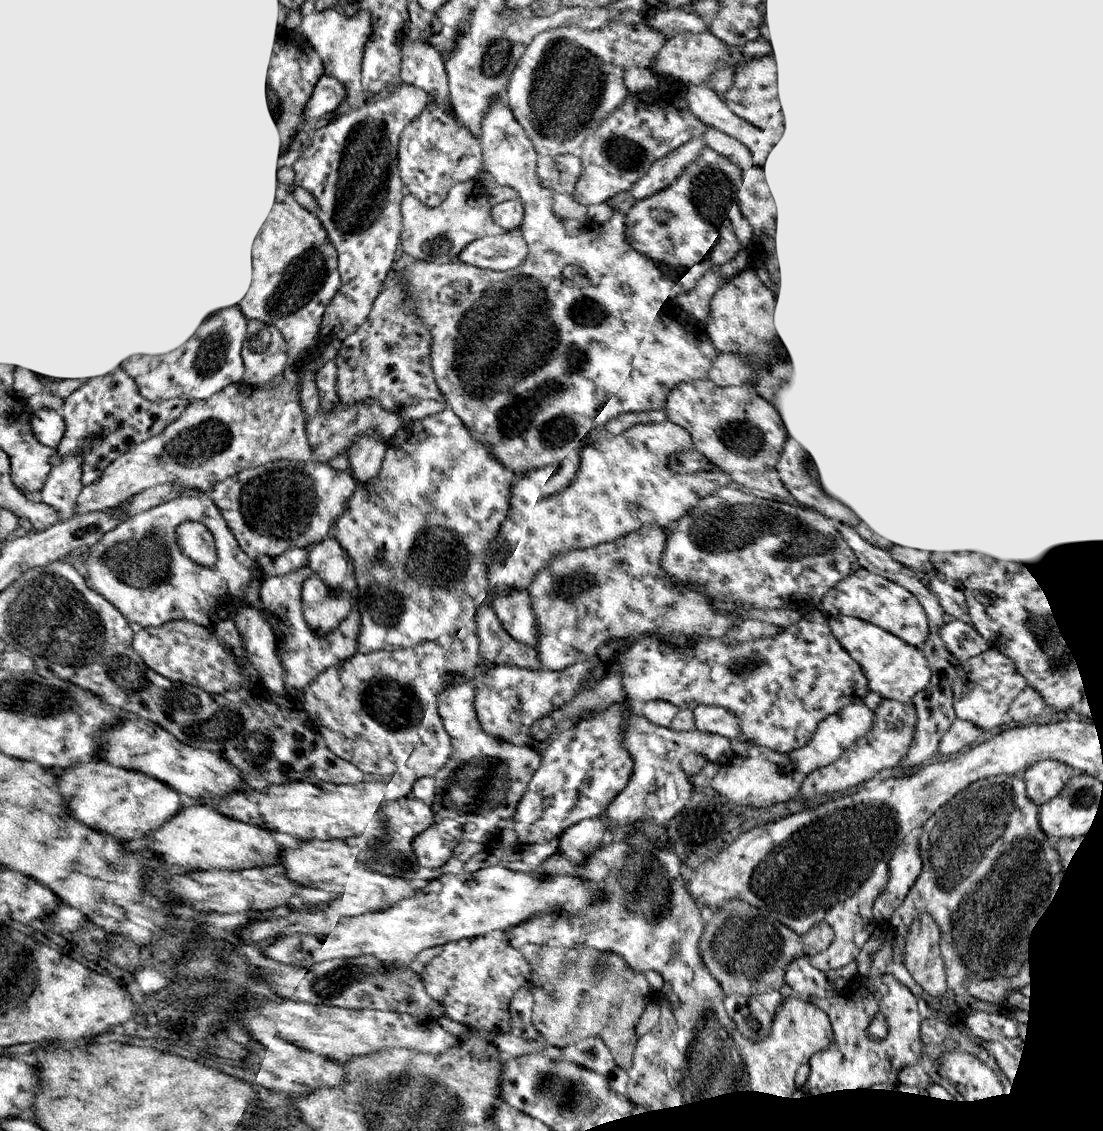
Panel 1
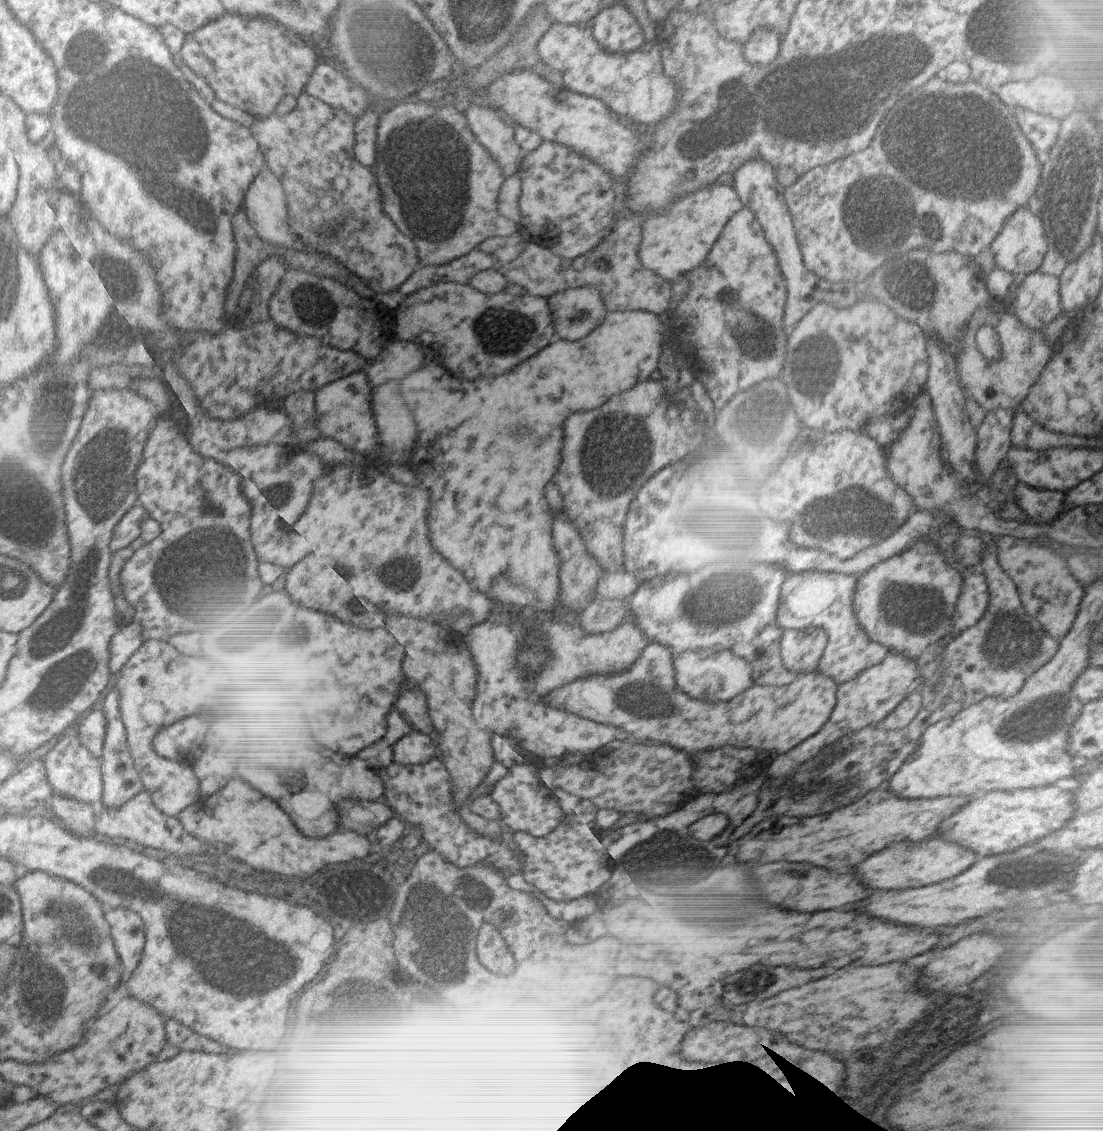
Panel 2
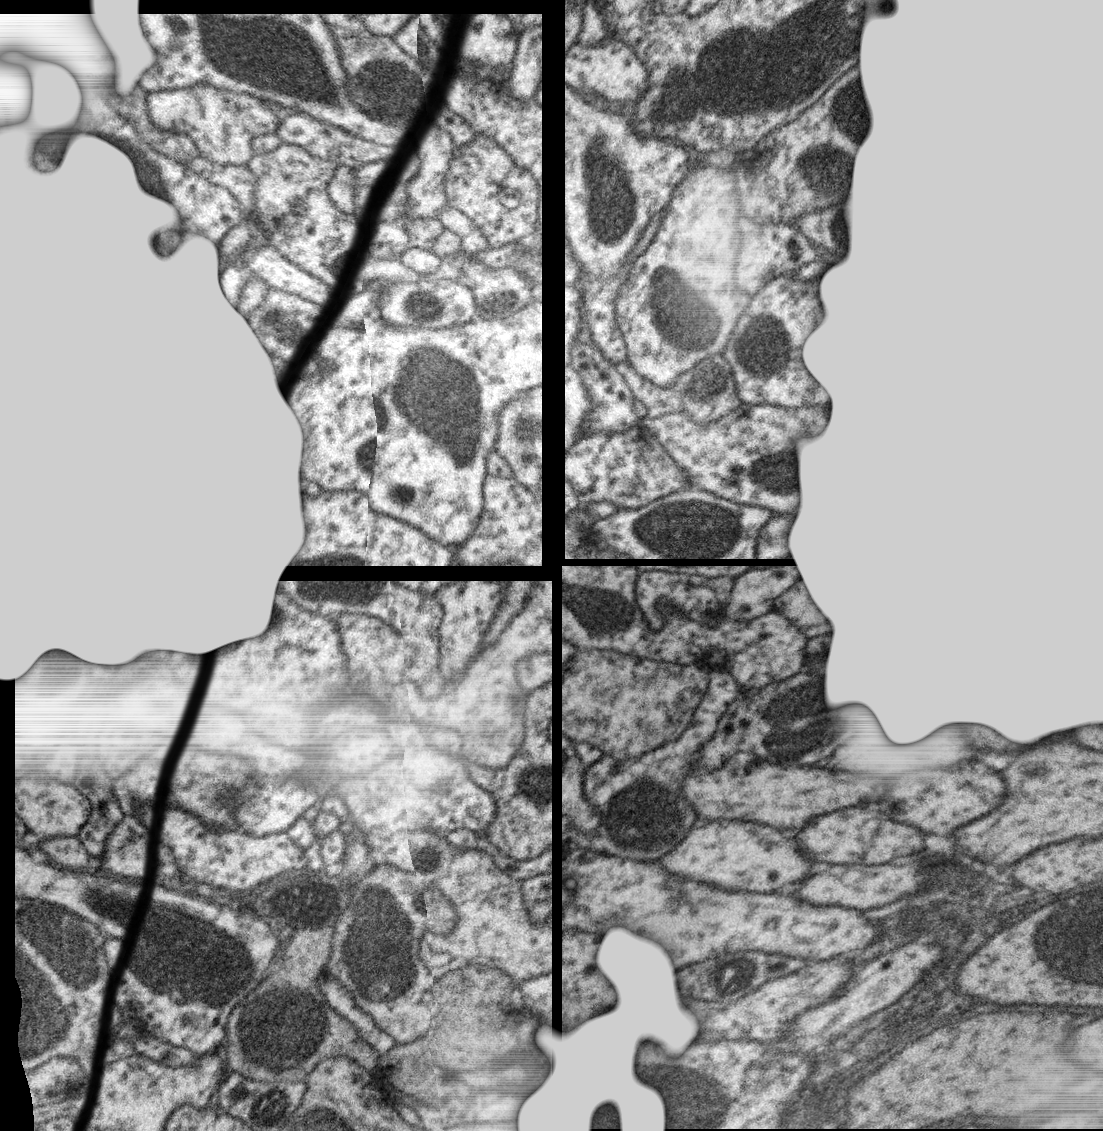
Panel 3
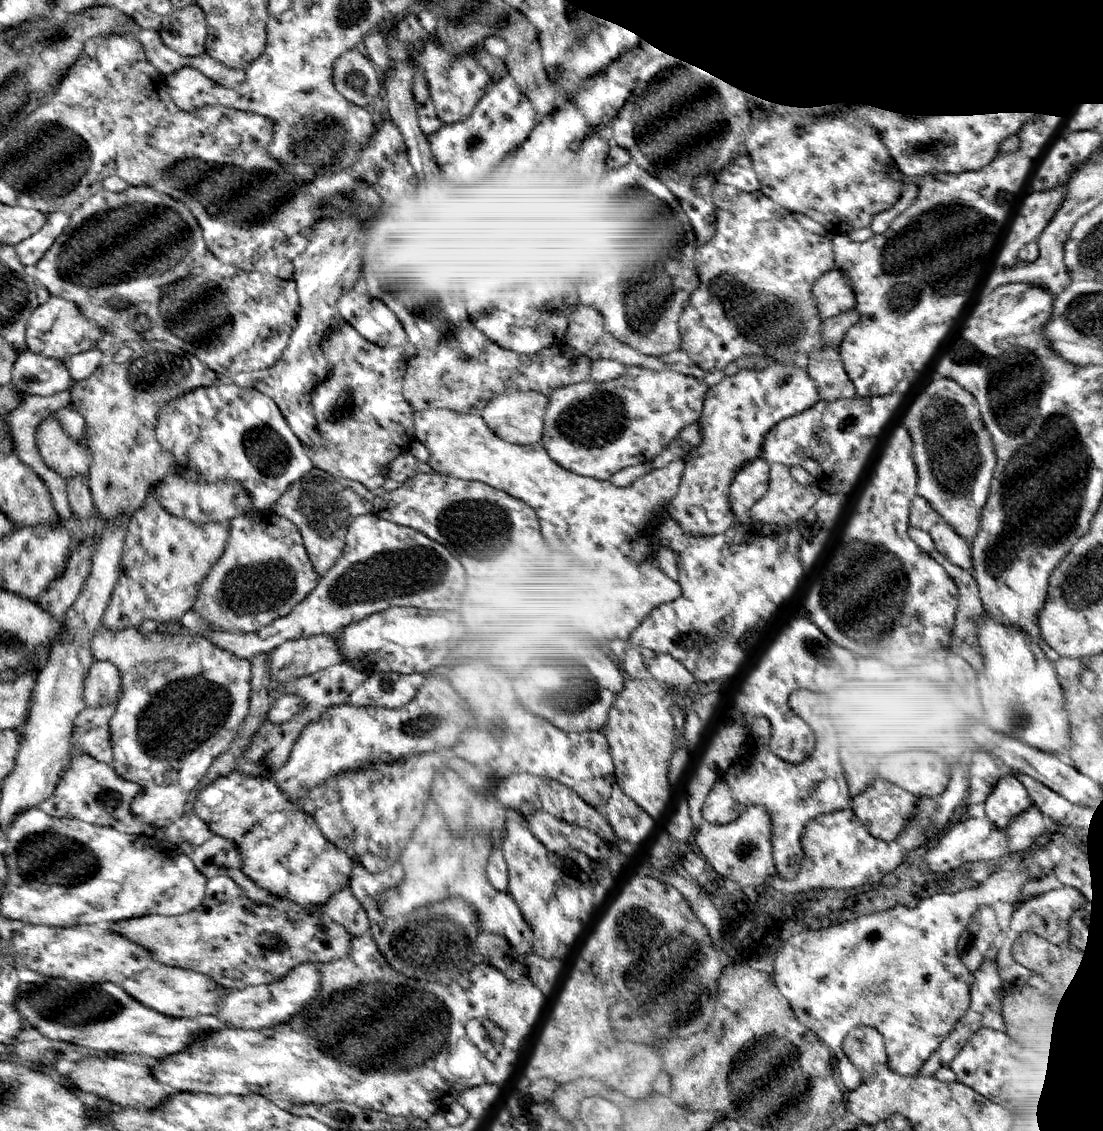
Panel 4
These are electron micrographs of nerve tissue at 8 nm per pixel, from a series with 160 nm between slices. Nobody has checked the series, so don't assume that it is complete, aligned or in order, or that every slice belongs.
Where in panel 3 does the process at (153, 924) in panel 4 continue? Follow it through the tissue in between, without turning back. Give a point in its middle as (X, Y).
(748, 788)

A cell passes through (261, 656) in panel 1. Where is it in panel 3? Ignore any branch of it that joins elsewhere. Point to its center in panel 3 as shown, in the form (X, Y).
(644, 813)

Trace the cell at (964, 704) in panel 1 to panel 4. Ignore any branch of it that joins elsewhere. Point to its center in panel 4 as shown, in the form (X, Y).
(1009, 797)

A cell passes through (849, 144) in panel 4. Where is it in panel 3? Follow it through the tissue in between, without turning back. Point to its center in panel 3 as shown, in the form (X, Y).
(214, 119)

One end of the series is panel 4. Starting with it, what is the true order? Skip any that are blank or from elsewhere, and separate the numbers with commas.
4, 2, 3, 1

